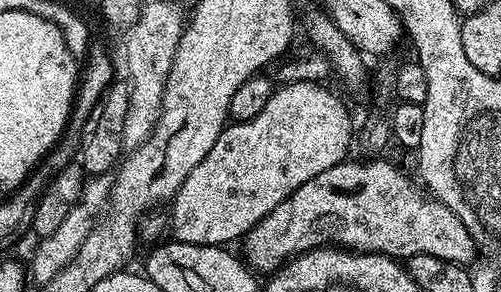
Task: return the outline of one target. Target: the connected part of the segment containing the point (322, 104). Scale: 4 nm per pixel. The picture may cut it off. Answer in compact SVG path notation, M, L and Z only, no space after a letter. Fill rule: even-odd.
M313 81L283 84L275 88L264 111L260 111L256 119L227 124L216 143L212 143L212 151L192 167L188 179L184 179L169 206L173 240L193 245L229 246L229 241L245 238L254 225L281 201L288 199L296 187L308 183L308 179L320 175L320 171L328 171L328 167L341 165L347 160L349 153L346 152L352 149L351 110L342 106L336 94L322 88L326 87Z

